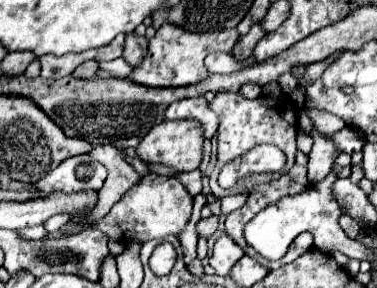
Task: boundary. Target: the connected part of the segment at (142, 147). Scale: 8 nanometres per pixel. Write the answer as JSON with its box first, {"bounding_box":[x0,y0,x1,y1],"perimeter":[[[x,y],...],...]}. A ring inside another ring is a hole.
{"bounding_box":[135,121,203,171],"perimeter":[[[163,121],[155,125],[137,145],[135,155],[145,163],[161,163],[167,167],[175,167],[177,171],[193,171],[201,165],[201,149],[203,149],[203,131],[197,121]]]}

